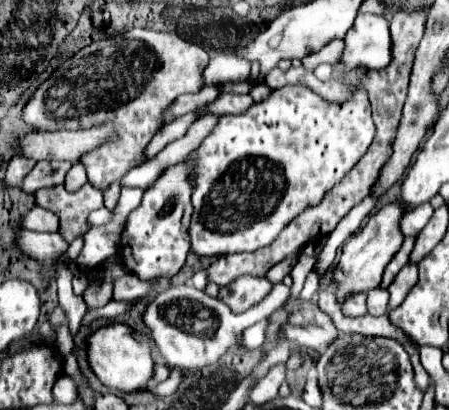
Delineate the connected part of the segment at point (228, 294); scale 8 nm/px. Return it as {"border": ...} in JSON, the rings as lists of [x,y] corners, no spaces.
{"border":[[[241,276],[223,286],[217,298],[225,302],[233,312],[245,312],[251,306],[259,304],[271,290],[273,282],[269,282],[265,276]]]}

